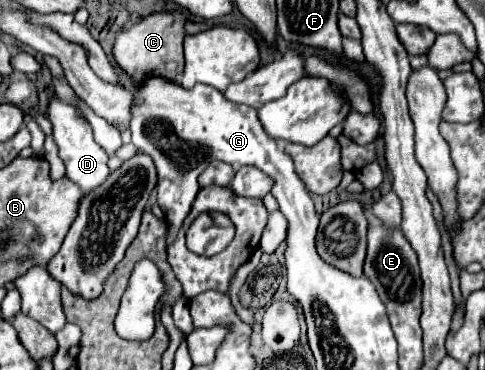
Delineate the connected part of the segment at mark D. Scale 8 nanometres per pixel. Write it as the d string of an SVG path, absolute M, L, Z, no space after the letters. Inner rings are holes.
M54 97L50 101L50 109L48 109L48 119L54 125L54 141L60 147L60 157L66 163L66 177L70 181L74 181L84 195L88 195L92 189L96 189L98 185L102 185L108 175L108 153L94 141L90 123L82 119L82 115L78 113L76 107L72 105L62 105L58 97Z

